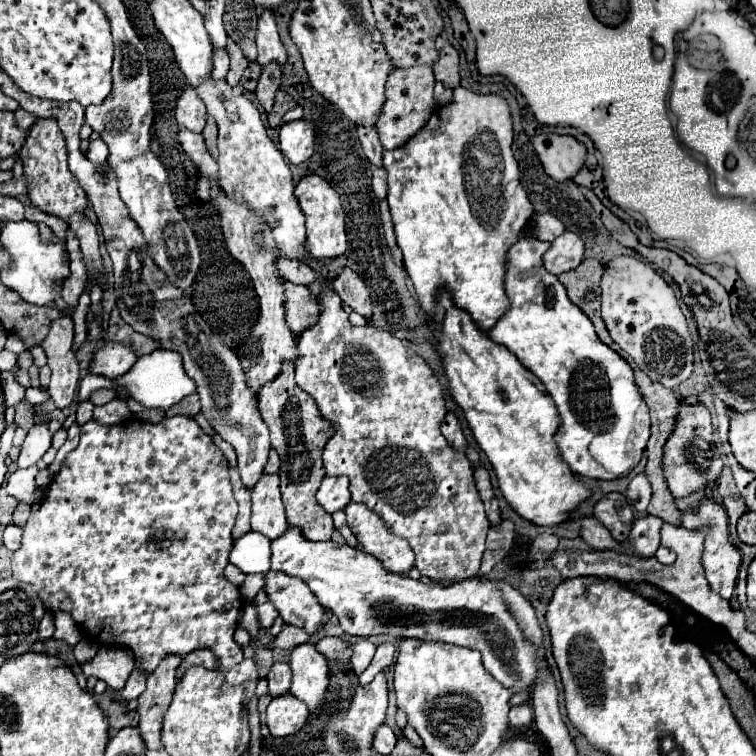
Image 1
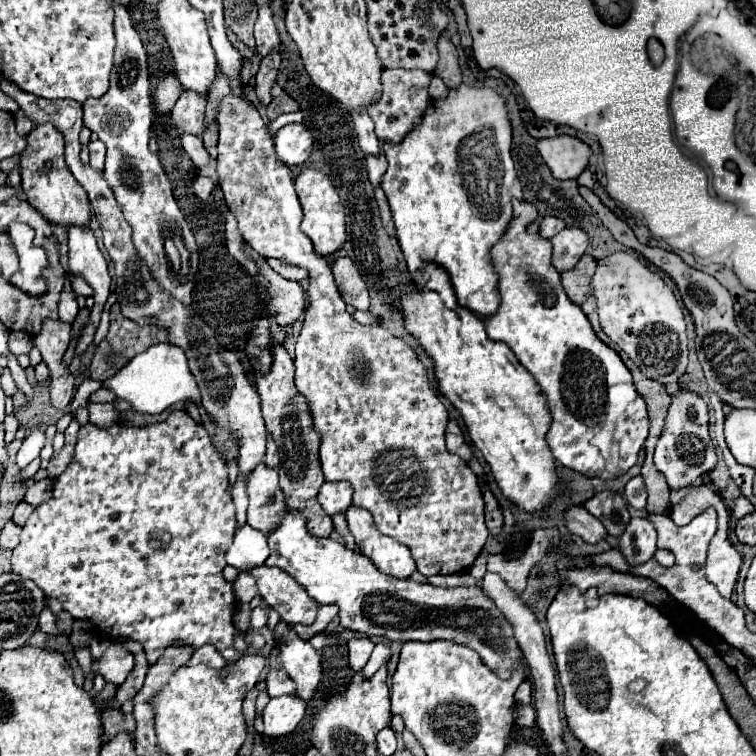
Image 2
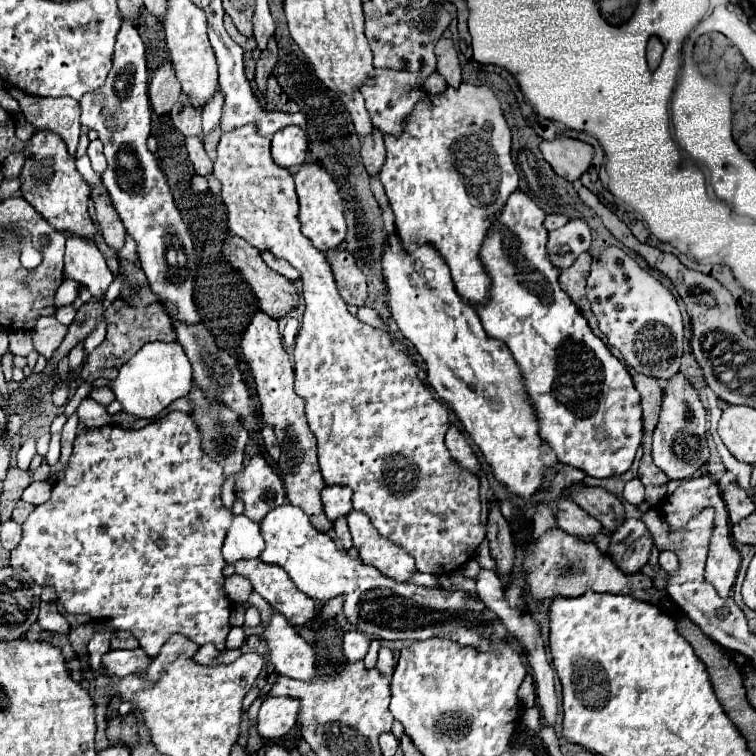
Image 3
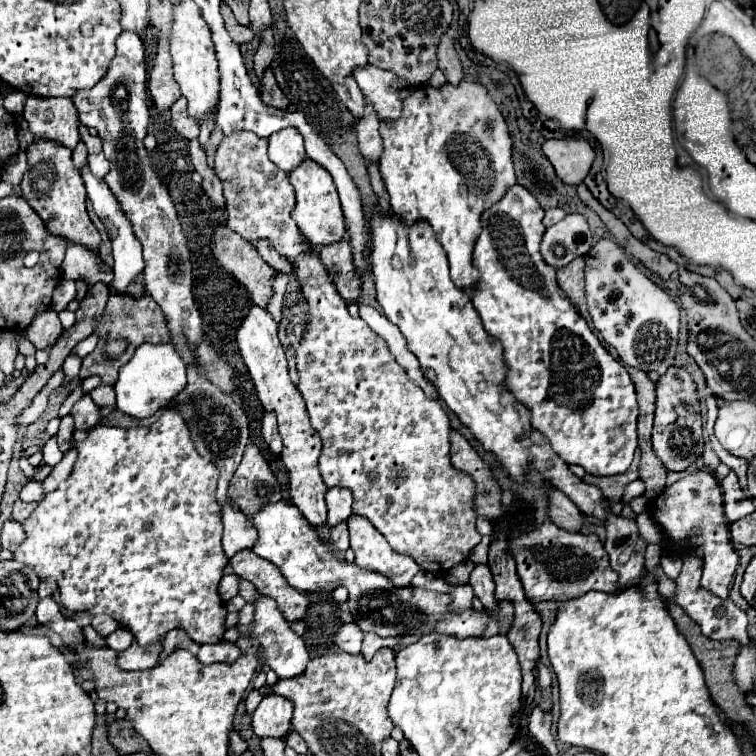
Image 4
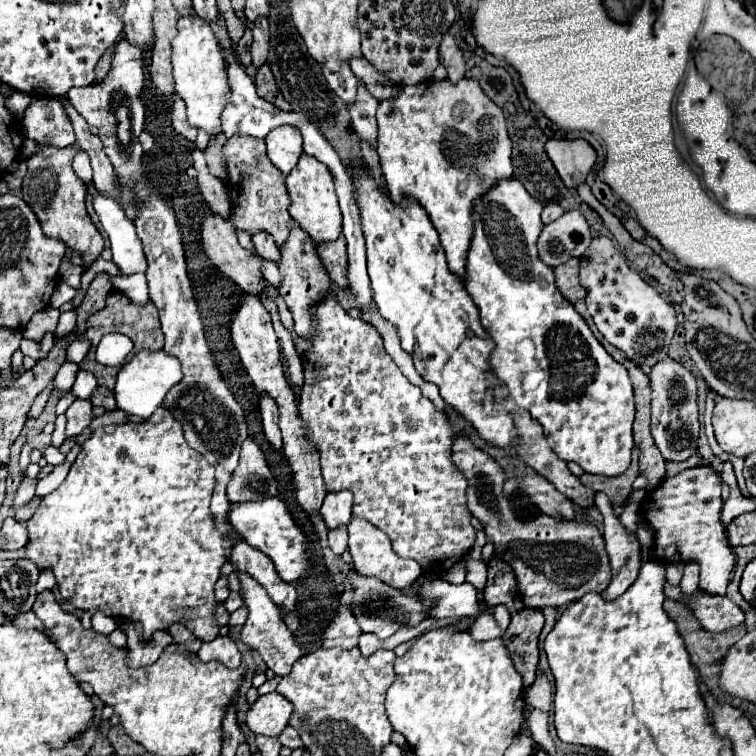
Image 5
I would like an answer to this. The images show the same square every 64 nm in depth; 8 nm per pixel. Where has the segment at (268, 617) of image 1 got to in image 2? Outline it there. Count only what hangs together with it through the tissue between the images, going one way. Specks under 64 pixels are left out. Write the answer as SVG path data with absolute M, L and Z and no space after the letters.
M258 606L252 610L252 630L260 630L268 622L268 610L264 606Z

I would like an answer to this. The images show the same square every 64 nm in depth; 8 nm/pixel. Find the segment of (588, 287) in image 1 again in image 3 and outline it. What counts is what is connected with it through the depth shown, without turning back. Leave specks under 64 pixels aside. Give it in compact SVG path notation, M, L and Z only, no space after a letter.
M582 254L570 268L560 272L560 286L572 298L572 302L580 308L580 312L590 322L594 332L598 332L594 326L594 314L590 310L590 302L586 298L586 278L590 272L590 262L592 262L590 254Z

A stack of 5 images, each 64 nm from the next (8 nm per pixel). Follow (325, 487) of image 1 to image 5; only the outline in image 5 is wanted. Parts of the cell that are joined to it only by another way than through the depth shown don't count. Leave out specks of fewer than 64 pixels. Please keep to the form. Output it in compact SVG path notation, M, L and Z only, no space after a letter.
M348 490L328 492L320 514L330 530L334 530L340 524L348 524L352 518L352 494Z

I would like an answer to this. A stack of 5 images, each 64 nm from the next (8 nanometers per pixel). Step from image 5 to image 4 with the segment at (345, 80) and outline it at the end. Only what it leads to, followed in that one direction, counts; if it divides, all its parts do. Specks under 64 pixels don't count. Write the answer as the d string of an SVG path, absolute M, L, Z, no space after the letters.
M346 78L344 84L334 84L334 90L338 98L346 104L350 112L354 112L354 120L360 120L364 116L364 98L358 90L358 84L354 78Z

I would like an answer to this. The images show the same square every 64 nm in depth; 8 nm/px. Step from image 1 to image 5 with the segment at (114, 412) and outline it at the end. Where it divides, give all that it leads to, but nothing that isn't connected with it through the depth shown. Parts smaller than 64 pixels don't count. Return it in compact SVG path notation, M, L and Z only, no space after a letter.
M76 400L68 412L68 426L66 426L66 436L68 438L74 438L78 436L84 428L90 426L90 422L94 420L94 414L92 414L92 402L90 400Z

